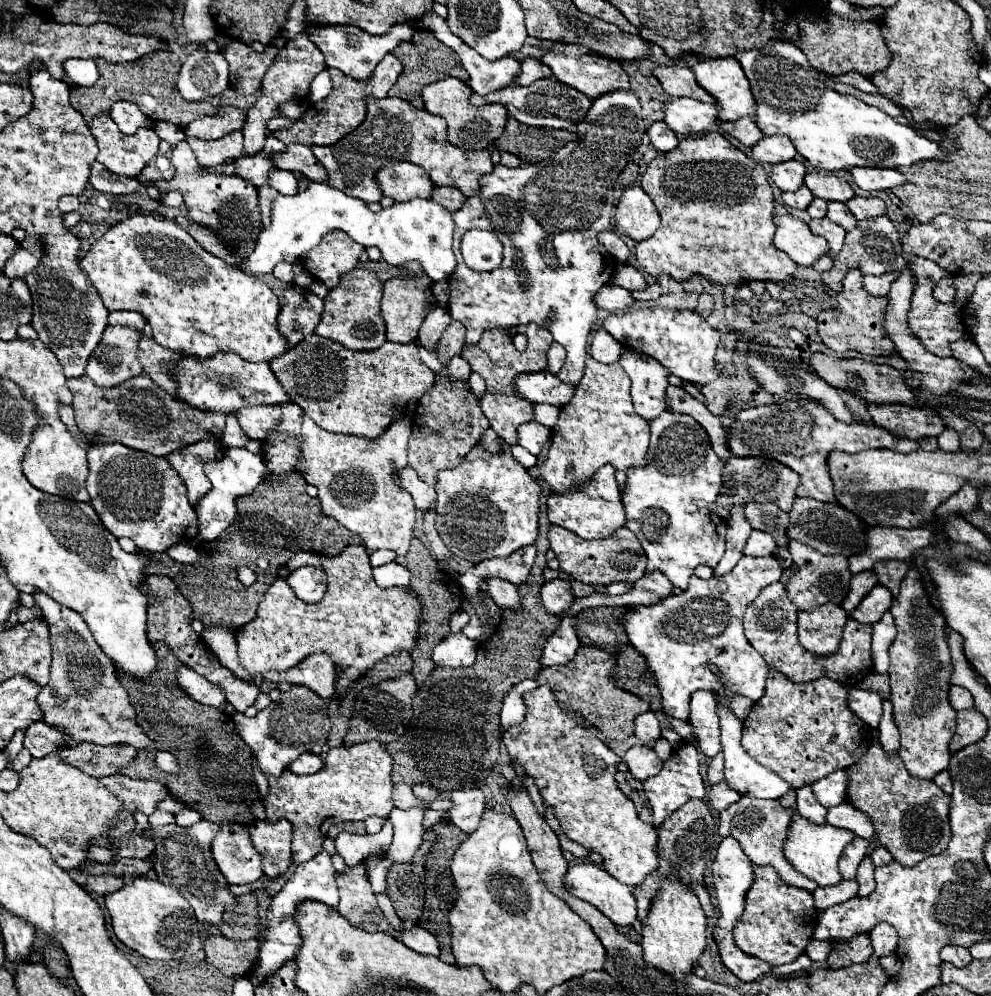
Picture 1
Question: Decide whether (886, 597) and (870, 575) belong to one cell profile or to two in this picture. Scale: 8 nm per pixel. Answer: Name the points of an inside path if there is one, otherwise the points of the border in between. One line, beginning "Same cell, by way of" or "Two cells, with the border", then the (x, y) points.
Two cells, with the border (851, 616), (852, 612), (854, 612), (854, 610), (860, 605), (860, 602), (870, 593), (870, 590), (873, 590), (874, 586), (877, 586), (879, 583)

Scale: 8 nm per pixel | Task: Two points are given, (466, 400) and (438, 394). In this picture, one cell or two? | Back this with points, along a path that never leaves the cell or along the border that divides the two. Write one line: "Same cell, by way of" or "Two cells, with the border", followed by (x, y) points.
Same cell, by way of (445, 404)

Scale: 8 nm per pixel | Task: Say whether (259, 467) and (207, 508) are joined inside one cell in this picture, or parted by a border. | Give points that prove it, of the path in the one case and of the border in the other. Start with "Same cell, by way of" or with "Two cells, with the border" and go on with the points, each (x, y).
Same cell, by way of (245, 465)

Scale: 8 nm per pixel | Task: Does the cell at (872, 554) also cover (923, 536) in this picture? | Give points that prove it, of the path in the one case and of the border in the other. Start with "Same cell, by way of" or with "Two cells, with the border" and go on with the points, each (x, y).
Same cell, by way of (900, 548)

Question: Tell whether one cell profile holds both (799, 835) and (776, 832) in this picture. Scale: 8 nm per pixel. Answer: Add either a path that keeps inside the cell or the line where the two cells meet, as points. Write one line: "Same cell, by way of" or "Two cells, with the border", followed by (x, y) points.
Two cells, with the border (795, 811), (792, 823), (788, 828), (788, 837), (784, 842), (784, 856), (786, 856), (790, 864), (798, 872), (816, 882), (817, 887)

